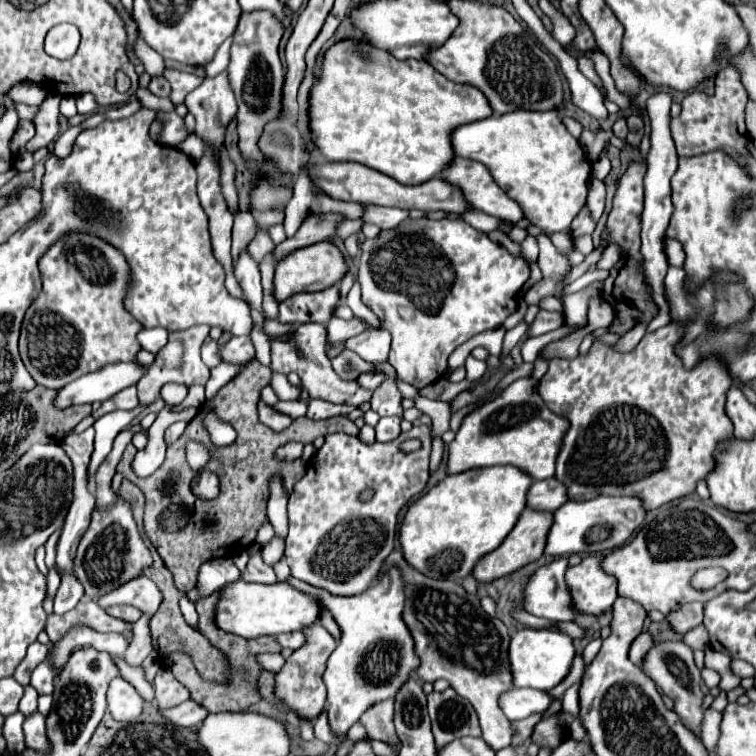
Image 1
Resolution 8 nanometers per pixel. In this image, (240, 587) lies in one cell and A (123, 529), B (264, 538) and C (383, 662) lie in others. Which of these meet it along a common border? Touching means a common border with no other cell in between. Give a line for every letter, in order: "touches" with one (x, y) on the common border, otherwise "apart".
A: apart
B: apart
C: touches (307, 593)

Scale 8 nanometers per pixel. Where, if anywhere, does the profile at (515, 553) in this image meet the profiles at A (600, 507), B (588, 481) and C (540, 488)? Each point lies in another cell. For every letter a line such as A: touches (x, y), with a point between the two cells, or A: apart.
A: touches (548, 531)
B: apart
C: touches (538, 510)

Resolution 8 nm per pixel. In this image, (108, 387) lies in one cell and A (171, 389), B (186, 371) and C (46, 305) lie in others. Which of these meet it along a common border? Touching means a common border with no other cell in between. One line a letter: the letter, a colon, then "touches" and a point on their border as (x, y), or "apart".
A: apart
B: touches (141, 376)
C: touches (94, 371)

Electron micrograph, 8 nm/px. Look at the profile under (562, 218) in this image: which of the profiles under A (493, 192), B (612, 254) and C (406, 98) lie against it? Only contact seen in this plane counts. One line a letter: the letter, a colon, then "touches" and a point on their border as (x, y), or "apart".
A: touches (494, 180)
B: apart
C: touches (463, 124)

